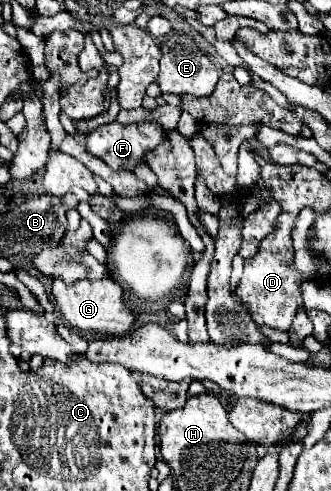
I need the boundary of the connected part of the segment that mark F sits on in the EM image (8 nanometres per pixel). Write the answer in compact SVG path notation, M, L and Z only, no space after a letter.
M152 120L152 122L136 122L136 124L128 124L128 126L122 126L118 122L110 122L110 124L104 124L96 130L92 130L86 138L86 148L90 154L102 158L112 170L120 172L120 170L126 170L126 172L134 172L134 168L144 160L144 156L148 152L154 152L160 144L166 142L166 130L162 128L160 122Z

